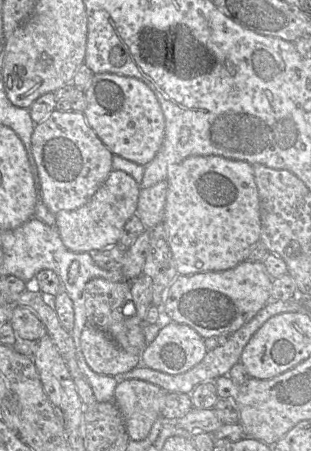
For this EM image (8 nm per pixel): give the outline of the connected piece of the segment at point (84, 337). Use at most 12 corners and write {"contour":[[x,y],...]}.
{"contour":[[88,324],[80,346],[97,374],[119,376],[141,364]]}

